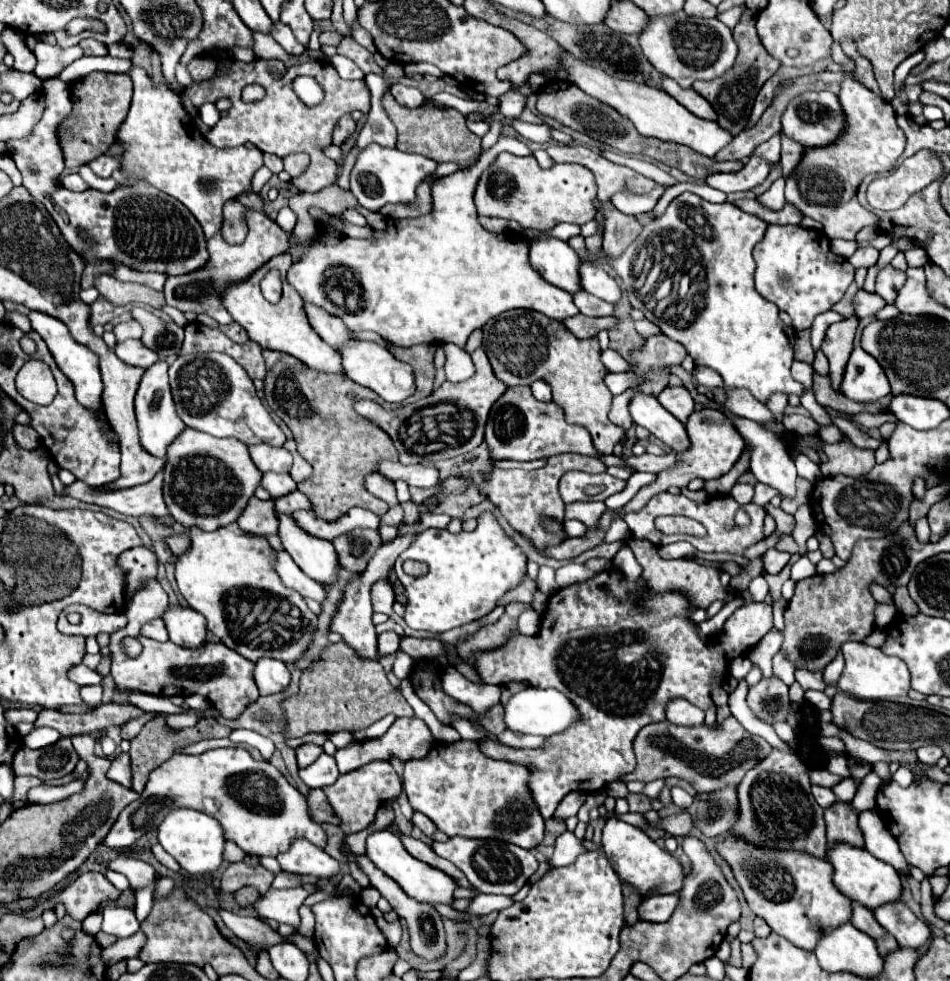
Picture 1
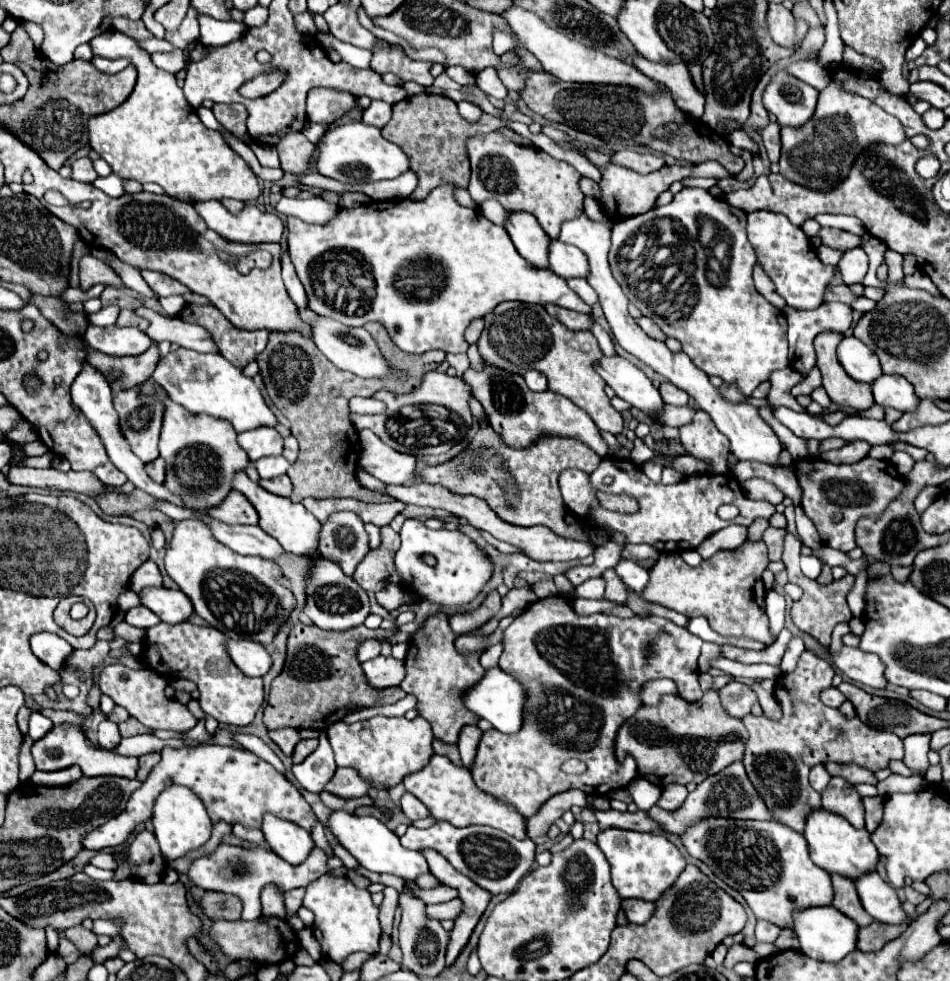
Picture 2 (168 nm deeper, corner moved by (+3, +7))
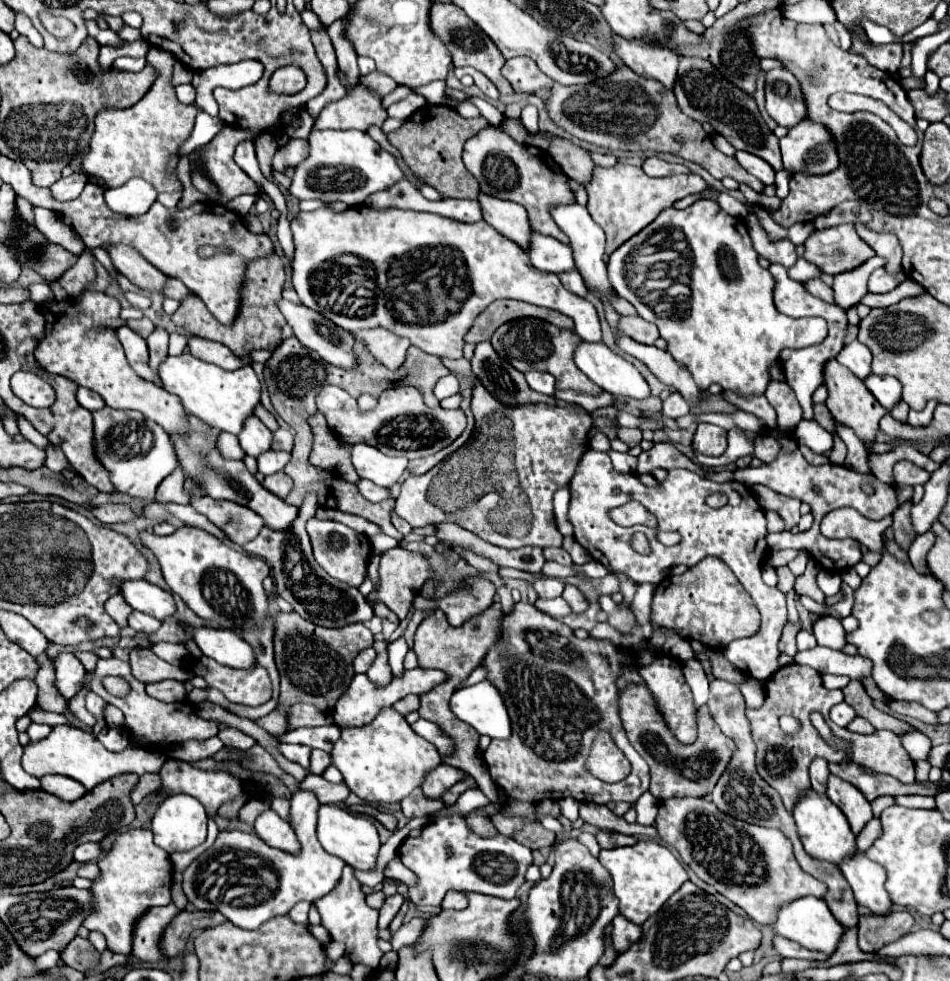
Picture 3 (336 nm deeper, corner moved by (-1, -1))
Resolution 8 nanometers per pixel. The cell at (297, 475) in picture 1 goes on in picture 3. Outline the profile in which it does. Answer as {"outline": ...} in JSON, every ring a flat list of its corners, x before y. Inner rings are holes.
{"outline":[[280,428,278,432,274,432,274,444,272,444,274,450,284,450,284,452,292,452,294,450,294,436]]}

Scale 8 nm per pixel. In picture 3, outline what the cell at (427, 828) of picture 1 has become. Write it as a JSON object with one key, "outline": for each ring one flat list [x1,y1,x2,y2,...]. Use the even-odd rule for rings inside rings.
{"outline":[[414,790,400,804,402,804,402,812,404,812,406,818,426,818,432,812,444,808,444,802,442,800,428,800,422,794,422,790]]}

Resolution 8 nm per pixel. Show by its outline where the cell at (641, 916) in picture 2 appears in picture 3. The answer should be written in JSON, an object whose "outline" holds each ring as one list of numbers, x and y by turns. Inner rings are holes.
{"outline":[[618,914,612,924,614,924,612,940,614,940,614,948,618,952,624,952,628,948,628,944,640,940,640,936,642,936,642,926,636,926,634,922,628,922,622,914]]}

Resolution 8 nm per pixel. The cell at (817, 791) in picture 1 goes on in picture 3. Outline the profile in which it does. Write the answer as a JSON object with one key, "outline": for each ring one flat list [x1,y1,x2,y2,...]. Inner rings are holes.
{"outline":[[816,758,816,760,810,764,810,782,812,782,812,788,814,788,818,794,826,794,828,776,830,776,828,762,822,760,822,758]]}

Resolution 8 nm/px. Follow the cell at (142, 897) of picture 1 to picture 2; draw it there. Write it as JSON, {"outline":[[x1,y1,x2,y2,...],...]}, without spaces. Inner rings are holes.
{"outline":[[170,786,160,792,160,796,154,802,152,824,166,862,172,862,184,856,186,852,200,848,210,838,210,830,212,830,212,822,204,810,204,804,190,788,184,786]]}

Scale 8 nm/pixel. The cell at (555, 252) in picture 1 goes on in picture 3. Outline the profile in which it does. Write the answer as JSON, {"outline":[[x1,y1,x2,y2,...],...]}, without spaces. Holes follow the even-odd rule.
{"outline":[[486,194,478,196,482,204,484,220,494,226,500,234,504,234,508,240,522,246,522,250,528,250,528,238,532,236,532,226,528,222,528,214,524,206,508,200,498,200]]}

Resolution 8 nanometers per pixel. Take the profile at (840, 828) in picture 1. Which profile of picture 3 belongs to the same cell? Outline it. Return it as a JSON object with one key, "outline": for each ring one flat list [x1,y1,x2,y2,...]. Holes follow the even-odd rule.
{"outline":[[838,776,828,778,828,792,826,796,844,812,844,816,850,822,850,828,854,834,860,834,860,830,868,824,868,820,874,816,870,802,860,794,856,786,850,782,844,782]]}

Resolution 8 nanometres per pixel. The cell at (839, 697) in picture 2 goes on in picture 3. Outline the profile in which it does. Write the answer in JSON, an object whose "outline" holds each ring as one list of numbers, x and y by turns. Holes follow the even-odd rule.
{"outline":[[840,702,840,704,832,706,832,710,830,710,830,720,832,720,834,724,840,724,840,726,848,726,848,722,850,722,854,716,856,716,854,708,852,708,850,704,846,704,846,702]]}

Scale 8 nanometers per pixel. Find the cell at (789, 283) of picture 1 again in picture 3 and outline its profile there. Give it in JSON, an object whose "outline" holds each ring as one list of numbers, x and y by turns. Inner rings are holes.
{"outline":[[748,214,746,224,748,224,748,234,752,238,752,244,762,258,766,258,768,262,778,262,784,268,792,268,796,264,798,256,796,256,796,246,792,242,788,242,788,240,772,242,768,238,768,234,764,234,760,220,754,214]]}

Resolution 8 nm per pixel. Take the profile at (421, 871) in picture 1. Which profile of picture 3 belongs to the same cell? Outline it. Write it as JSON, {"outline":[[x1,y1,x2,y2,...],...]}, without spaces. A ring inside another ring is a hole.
{"outline":[[320,806,318,810,318,840,328,854,342,858,348,866,358,870,374,870,380,852,380,836,374,824,366,816,356,816,344,808,334,806]]}

